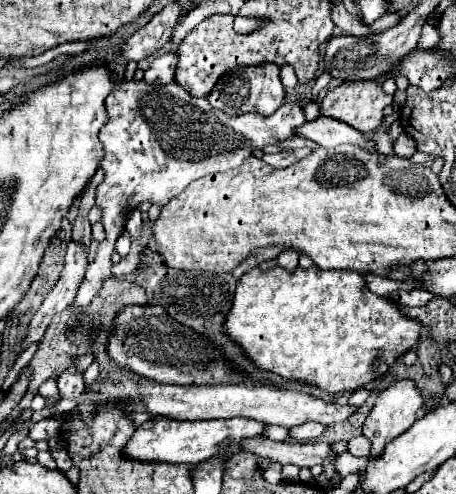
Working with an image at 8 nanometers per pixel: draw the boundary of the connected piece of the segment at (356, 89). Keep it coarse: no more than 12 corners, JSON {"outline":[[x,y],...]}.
{"outline":[[376,80],[342,82],[320,116],[374,132],[392,96]]}

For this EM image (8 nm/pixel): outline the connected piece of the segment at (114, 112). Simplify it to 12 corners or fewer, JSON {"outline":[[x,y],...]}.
{"outline":[[114,80],[106,238],[67,333],[110,278],[126,216],[294,136],[298,104],[226,116],[178,84]]}

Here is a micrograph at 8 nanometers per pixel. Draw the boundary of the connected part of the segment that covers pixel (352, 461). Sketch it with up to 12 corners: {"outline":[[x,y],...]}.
{"outline":[[340,456],[334,462],[344,478],[366,470],[372,458]]}

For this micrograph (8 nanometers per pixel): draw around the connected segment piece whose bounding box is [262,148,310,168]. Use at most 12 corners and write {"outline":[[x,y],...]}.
{"outline":[[300,148],[282,154],[264,154],[264,162],[286,168],[304,158],[310,150]]}

